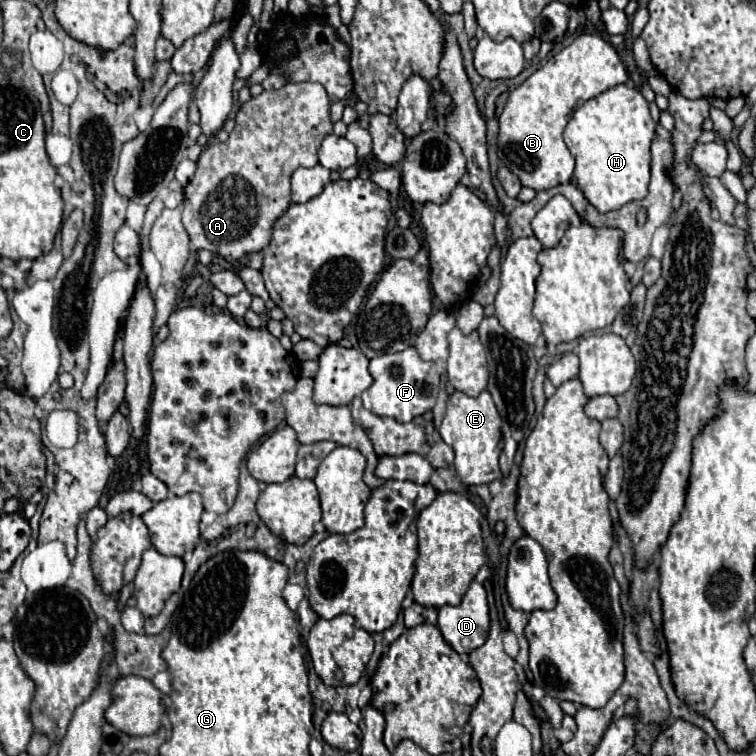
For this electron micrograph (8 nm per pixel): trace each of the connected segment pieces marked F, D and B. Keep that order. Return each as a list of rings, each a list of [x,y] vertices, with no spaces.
[[[406,348],[404,352],[380,354],[370,360],[370,374],[374,384],[365,390],[361,399],[366,410],[376,416],[396,418],[396,422],[410,422],[416,416],[432,410],[438,398],[438,372],[434,362],[426,362],[418,356],[414,348]]]
[[[472,582],[462,598],[462,604],[438,608],[438,628],[458,654],[468,654],[480,648],[488,638],[488,612],[486,588]]]
[[[580,34],[570,46],[552,56],[540,70],[536,70],[528,80],[524,80],[516,90],[510,92],[508,102],[500,114],[500,134],[498,134],[498,156],[500,160],[520,178],[522,186],[534,188],[536,192],[554,188],[572,178],[574,158],[562,140],[564,126],[570,120],[574,108],[578,108],[584,100],[590,100],[608,88],[624,84],[628,80],[626,68],[618,56],[618,52],[602,38],[602,34]]]

